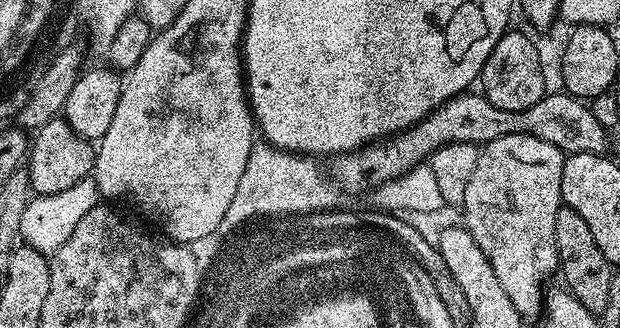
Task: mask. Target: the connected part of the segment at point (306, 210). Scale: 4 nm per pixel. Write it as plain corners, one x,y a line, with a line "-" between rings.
261,140
254,145
247,160
243,176
239,176
239,188
235,188
235,197
227,208
227,216
219,224
217,234
228,236
235,224
246,215
257,214
268,210
290,210
294,216
313,214
316,210
329,210
341,202
342,187
330,180
324,173
317,171
312,157
298,154
291,150
281,150

